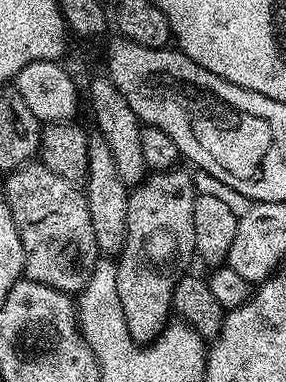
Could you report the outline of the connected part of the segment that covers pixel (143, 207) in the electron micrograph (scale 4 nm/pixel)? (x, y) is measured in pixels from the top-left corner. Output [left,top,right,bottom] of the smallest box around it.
[115,167,196,343]

